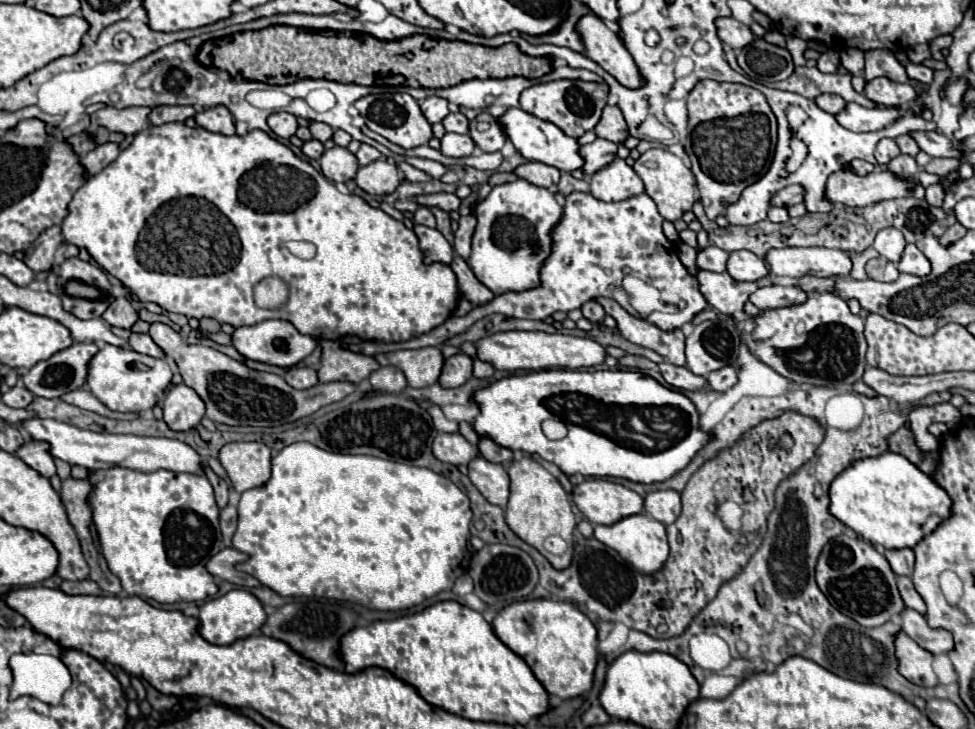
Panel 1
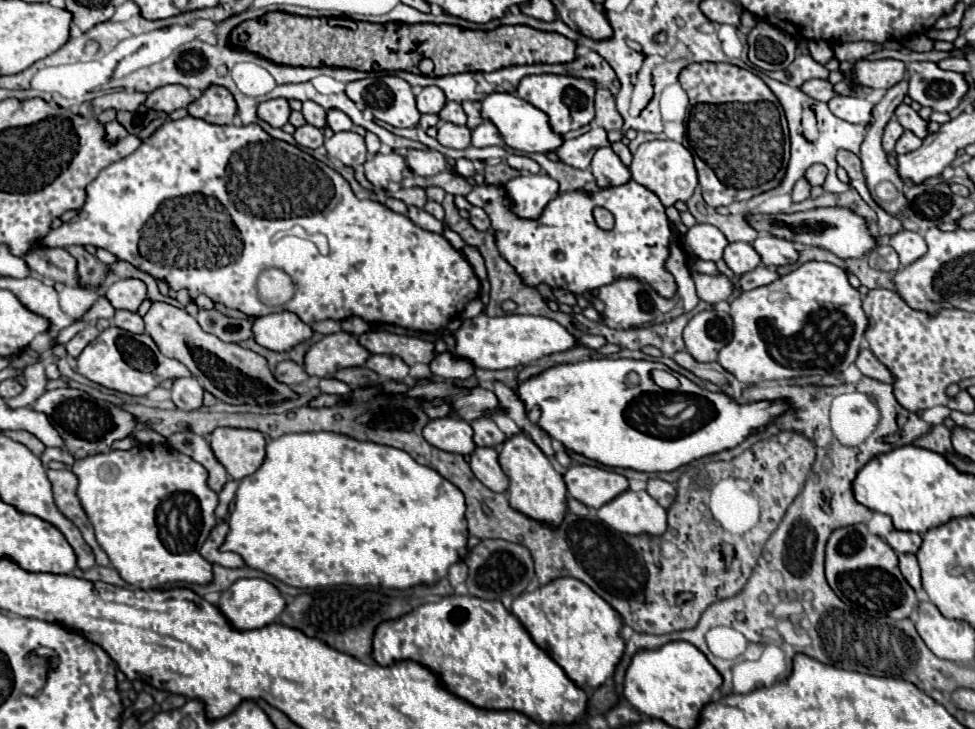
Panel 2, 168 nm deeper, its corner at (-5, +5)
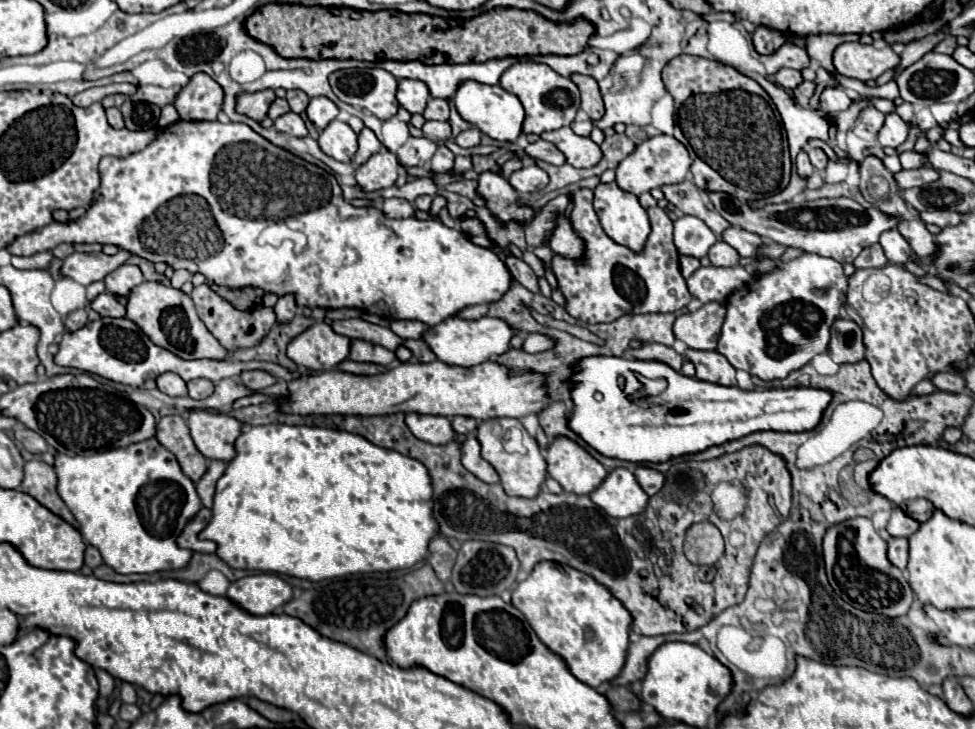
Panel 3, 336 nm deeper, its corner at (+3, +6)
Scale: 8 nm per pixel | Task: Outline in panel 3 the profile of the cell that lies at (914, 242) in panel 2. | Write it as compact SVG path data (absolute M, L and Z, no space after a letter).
M896 227L890 229L890 231L884 231L884 235L880 235L879 243L882 245L890 263L904 265L912 257L910 243L898 233Z

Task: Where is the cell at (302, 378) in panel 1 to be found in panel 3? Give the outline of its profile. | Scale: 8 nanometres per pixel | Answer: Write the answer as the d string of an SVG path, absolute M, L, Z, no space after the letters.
M256 369L256 371L244 371L242 373L242 383L250 389L264 389L268 385L274 385L276 383L276 377L268 371L262 371L262 369Z

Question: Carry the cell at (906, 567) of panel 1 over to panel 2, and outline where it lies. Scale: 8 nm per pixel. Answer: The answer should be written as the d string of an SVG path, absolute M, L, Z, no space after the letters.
M892 530L886 536L886 542L896 550L896 552L916 552L922 544L922 536L916 532L900 532Z

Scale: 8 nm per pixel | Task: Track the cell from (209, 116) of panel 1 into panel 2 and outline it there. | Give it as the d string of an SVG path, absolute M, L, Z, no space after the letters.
M212 86L188 106L188 114L210 124L232 124L236 114L234 96L224 86Z

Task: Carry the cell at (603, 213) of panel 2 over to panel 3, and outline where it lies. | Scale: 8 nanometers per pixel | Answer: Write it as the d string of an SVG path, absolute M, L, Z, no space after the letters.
M578 189L570 193L574 203L570 221L576 233L586 243L586 255L582 261L570 261L560 255L554 255L552 269L556 273L560 291L566 297L566 311L586 323L612 323L622 315L642 315L642 313L674 313L684 309L692 295L688 293L686 281L680 273L678 251L672 241L672 221L668 213L660 207L650 207L650 235L644 251L640 255L628 251L628 247L620 247L612 243L596 217L592 207L594 191Z

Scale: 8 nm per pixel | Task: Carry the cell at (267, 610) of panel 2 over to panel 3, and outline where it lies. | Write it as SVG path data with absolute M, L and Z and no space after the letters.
M256 573L230 583L226 597L250 615L270 615L292 597L292 587L272 573Z

